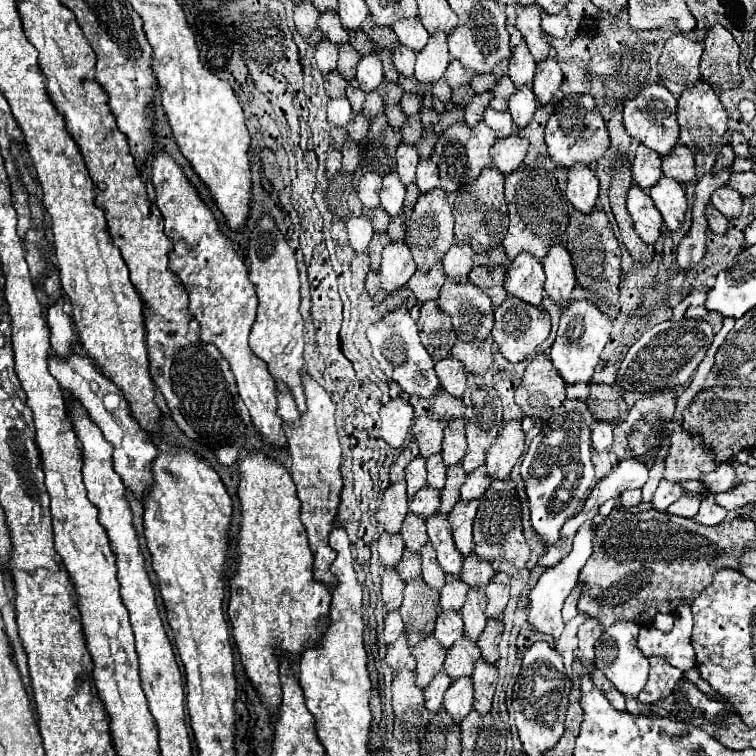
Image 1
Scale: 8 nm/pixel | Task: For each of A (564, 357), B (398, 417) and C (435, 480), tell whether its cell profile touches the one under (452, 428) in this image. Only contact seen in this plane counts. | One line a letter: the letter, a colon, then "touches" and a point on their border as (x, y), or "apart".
A: apart
B: apart
C: touches (443, 461)

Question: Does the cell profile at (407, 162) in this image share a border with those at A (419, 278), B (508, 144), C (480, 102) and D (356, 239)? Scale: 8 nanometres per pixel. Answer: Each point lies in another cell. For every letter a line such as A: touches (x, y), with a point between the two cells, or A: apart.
A: apart
B: apart
C: apart
D: apart

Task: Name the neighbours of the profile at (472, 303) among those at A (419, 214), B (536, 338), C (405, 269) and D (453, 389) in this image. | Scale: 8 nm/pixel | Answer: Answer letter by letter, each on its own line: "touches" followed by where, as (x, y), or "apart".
A: apart
B: touches (493, 317)
C: apart
D: apart

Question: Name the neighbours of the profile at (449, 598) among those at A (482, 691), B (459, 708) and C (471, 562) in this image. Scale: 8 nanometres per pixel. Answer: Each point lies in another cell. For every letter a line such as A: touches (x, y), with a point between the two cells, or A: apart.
A: apart
B: apart
C: touches (464, 583)

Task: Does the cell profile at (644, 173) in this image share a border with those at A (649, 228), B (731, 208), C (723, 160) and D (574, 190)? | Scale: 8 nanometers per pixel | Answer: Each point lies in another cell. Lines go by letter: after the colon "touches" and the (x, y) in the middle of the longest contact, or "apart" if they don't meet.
A: touches (641, 188)
B: apart
C: apart
D: apart

